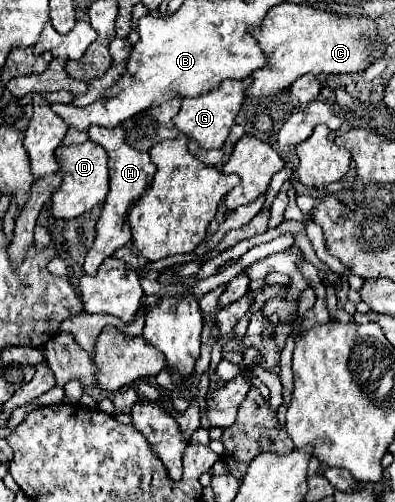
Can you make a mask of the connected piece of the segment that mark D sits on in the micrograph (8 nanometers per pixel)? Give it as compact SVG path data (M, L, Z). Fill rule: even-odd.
M92 140L78 146L60 146L56 156L62 160L64 182L58 192L52 196L52 216L62 220L72 220L84 212L90 212L94 206L102 204L108 196L108 152L94 144Z

